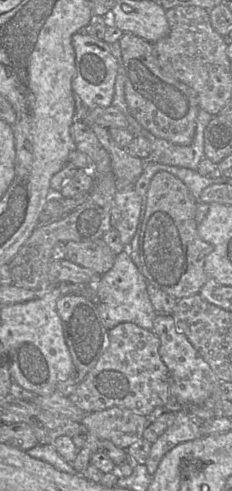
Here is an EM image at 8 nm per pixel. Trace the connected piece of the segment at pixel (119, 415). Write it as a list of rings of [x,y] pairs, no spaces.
[[[122,407],[87,412],[81,423],[86,428],[86,441],[79,449],[72,466],[82,474],[90,463],[91,456],[99,451],[101,440],[110,440],[116,446],[127,449],[143,439],[143,432],[150,424],[149,417]]]

